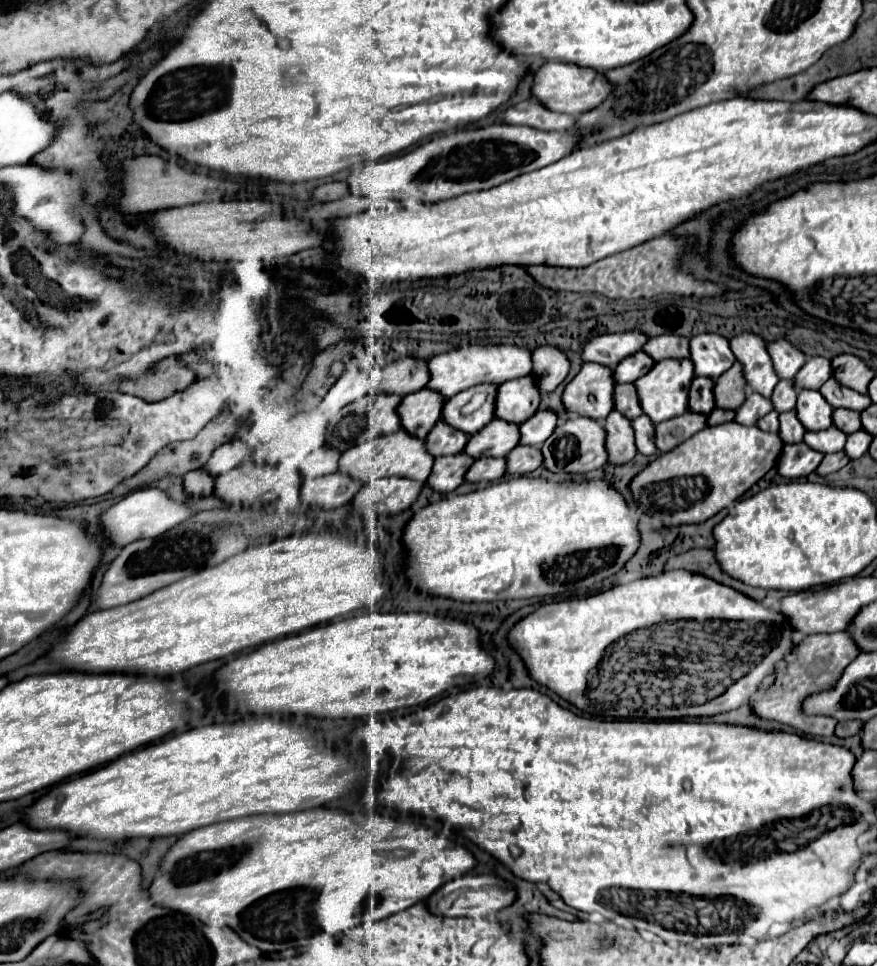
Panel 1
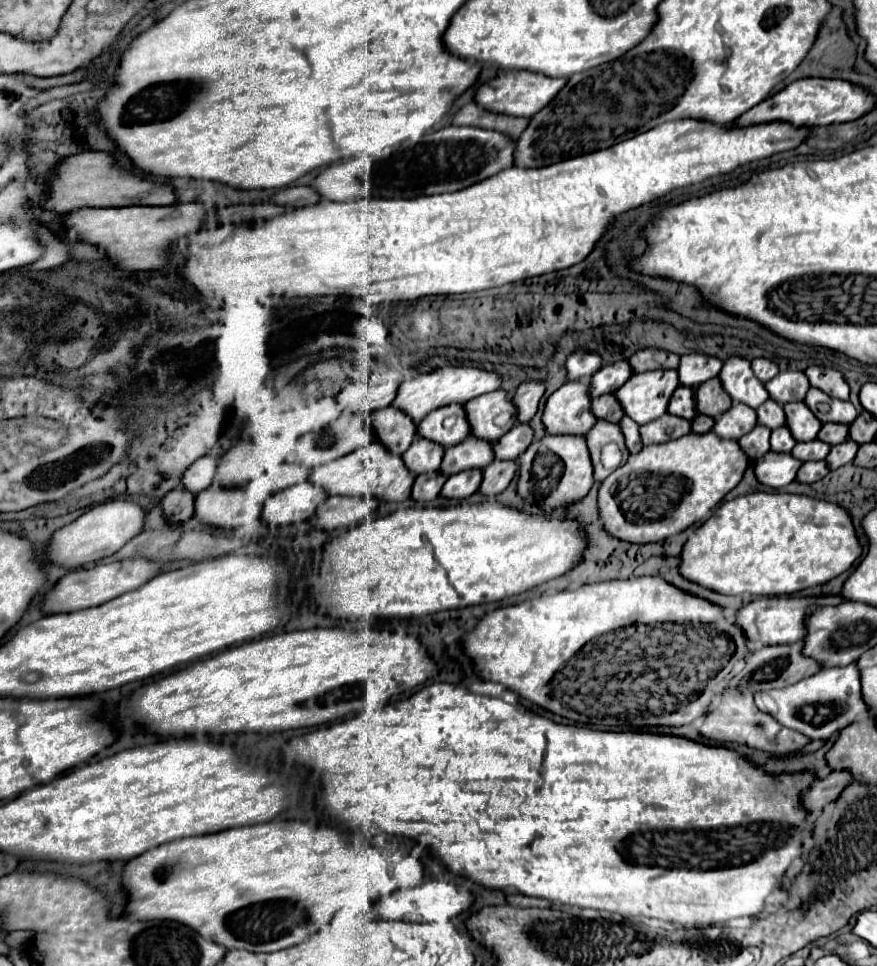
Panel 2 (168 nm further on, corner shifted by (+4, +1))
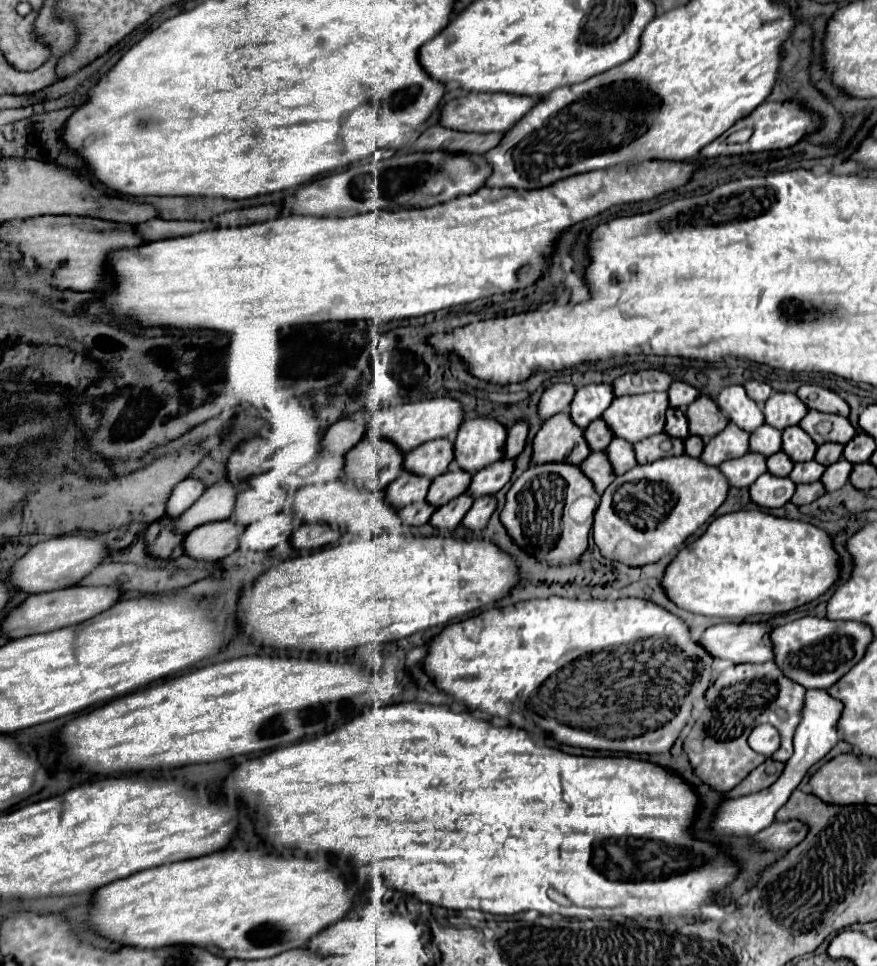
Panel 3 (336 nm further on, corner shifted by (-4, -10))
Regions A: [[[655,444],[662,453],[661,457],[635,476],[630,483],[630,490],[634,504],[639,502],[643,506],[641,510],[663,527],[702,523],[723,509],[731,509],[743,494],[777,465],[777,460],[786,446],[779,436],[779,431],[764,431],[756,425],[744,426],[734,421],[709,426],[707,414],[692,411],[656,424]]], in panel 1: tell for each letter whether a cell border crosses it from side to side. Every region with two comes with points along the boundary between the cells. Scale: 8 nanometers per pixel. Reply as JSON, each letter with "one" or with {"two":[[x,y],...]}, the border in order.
{"A":{"two":[[707,424],[689,439],[662,453]]}}

